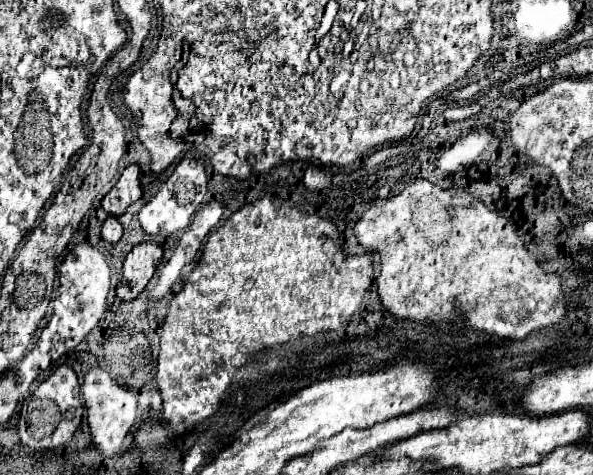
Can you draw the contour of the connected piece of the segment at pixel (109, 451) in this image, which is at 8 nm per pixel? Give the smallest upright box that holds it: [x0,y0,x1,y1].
[81,366,137,456]

